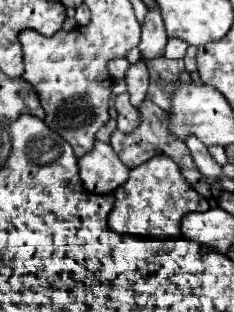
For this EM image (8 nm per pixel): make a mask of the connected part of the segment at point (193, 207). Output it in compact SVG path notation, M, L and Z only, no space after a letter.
M155 157L135 169L131 169L127 183L115 189L115 205L109 213L109 227L117 233L131 233L137 237L169 239L181 237L179 223L183 215L191 211L207 211L209 201L199 195L181 175L179 165L171 157Z

